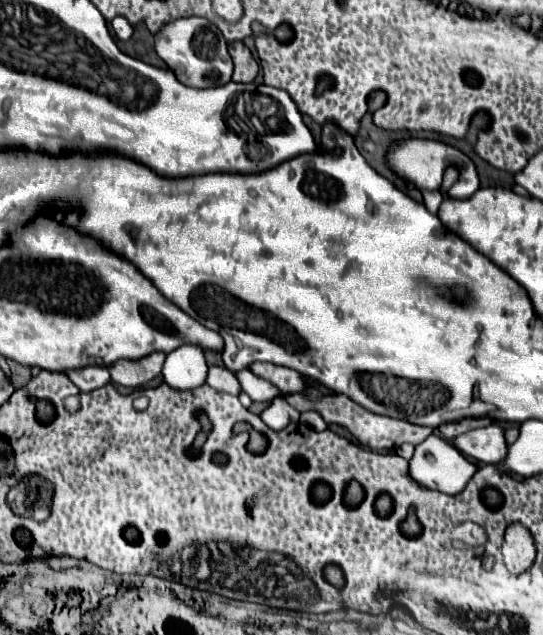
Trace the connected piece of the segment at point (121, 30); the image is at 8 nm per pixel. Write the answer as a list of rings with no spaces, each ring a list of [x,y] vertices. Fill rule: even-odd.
[[[123,16],[113,18],[111,26],[113,26],[113,30],[115,30],[115,34],[117,34],[119,40],[129,40],[131,34],[133,34],[133,26],[127,20],[123,20]]]

